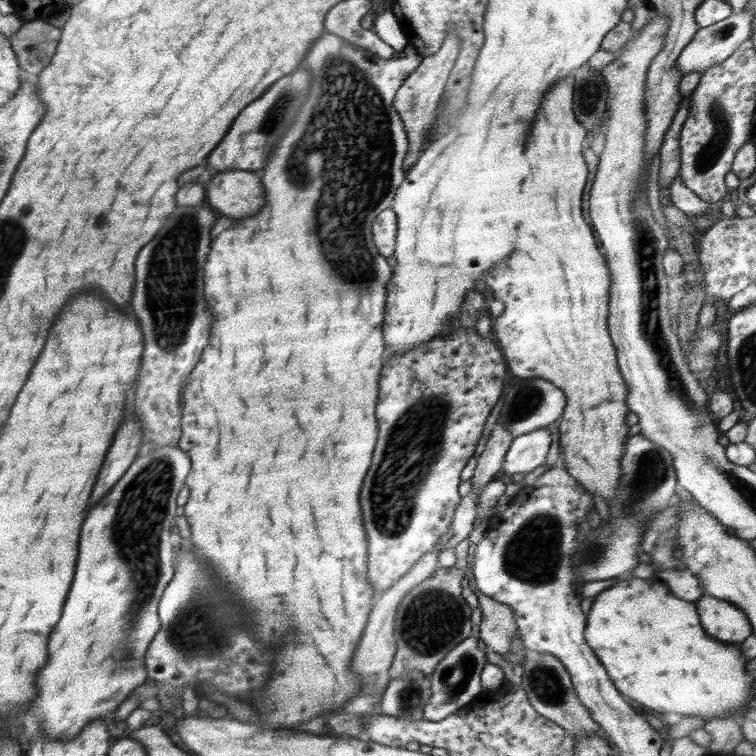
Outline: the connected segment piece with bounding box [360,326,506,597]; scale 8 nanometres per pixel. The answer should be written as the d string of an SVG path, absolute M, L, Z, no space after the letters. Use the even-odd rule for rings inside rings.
M460 327L453 329L446 336L438 333L435 338L428 340L425 344L420 344L411 350L406 350L401 354L392 354L392 357L383 361L380 369L380 381L378 381L378 404L376 404L376 418L380 426L376 450L374 450L374 464L368 470L366 478L366 490L360 494L360 504L362 504L362 518L364 518L364 529L366 529L366 538L368 539L368 579L374 587L377 597L385 590L388 590L400 577L408 573L410 567L418 562L420 558L427 554L434 545L438 545L440 536L446 533L448 525L452 522L454 511L460 503L461 496L458 495L458 486L462 484L460 475L462 469L466 466L469 458L472 458L478 440L482 438L484 424L486 424L496 402L503 392L504 377L506 376L506 358L504 358L495 339L483 338L476 330L476 327Z

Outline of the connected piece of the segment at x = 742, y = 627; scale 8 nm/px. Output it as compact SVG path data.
M702 594L696 602L698 614L706 634L728 645L742 644L752 634L746 613L732 603Z

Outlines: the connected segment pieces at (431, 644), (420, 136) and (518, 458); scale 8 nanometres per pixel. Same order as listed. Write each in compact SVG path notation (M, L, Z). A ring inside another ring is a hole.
M456 567L439 568L402 598L394 618L397 652L390 670L392 679L412 669L419 669L420 673L430 677L444 655L470 636L472 608L462 597L460 585L462 579L469 576L468 571Z
M450 32L440 46L440 50L432 56L423 57L420 65L414 69L412 74L408 75L408 78L397 90L393 107L402 117L402 124L406 129L406 135L408 135L408 150L402 164L404 170L410 170L410 167L416 163L424 148L429 144L428 135L430 135L430 129L436 120L437 106L446 88L447 79L458 58L460 43L462 43L462 38L458 38L456 32Z
M546 427L514 437L502 464L504 474L526 474L544 464L551 442L552 434Z

